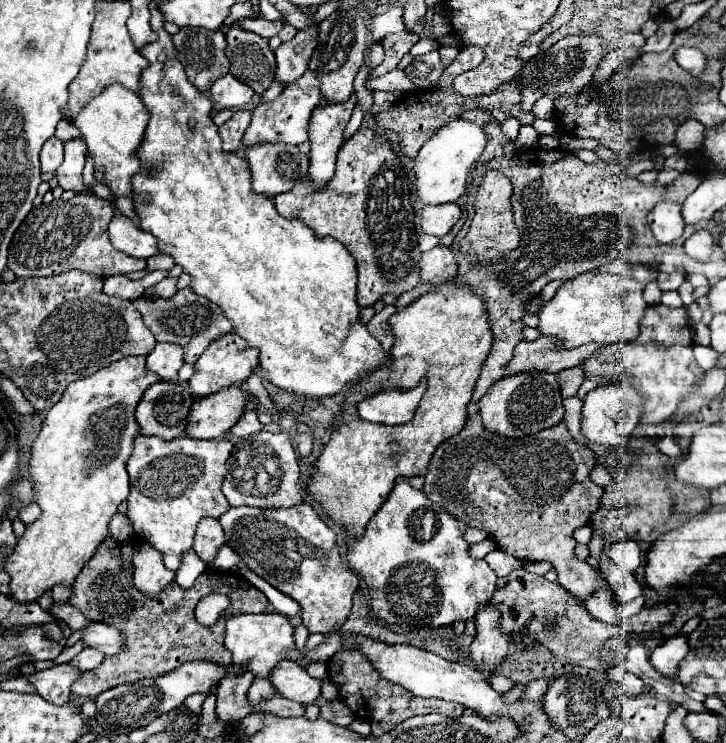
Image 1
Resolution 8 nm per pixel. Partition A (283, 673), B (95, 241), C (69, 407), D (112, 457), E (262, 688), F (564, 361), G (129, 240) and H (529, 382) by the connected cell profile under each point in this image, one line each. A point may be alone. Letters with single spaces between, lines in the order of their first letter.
A
B
C D
E
F
G
H

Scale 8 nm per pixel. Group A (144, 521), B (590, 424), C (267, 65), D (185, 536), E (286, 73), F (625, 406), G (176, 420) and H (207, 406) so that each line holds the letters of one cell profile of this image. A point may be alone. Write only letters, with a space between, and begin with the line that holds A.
A D
B F
C
E
G
H

